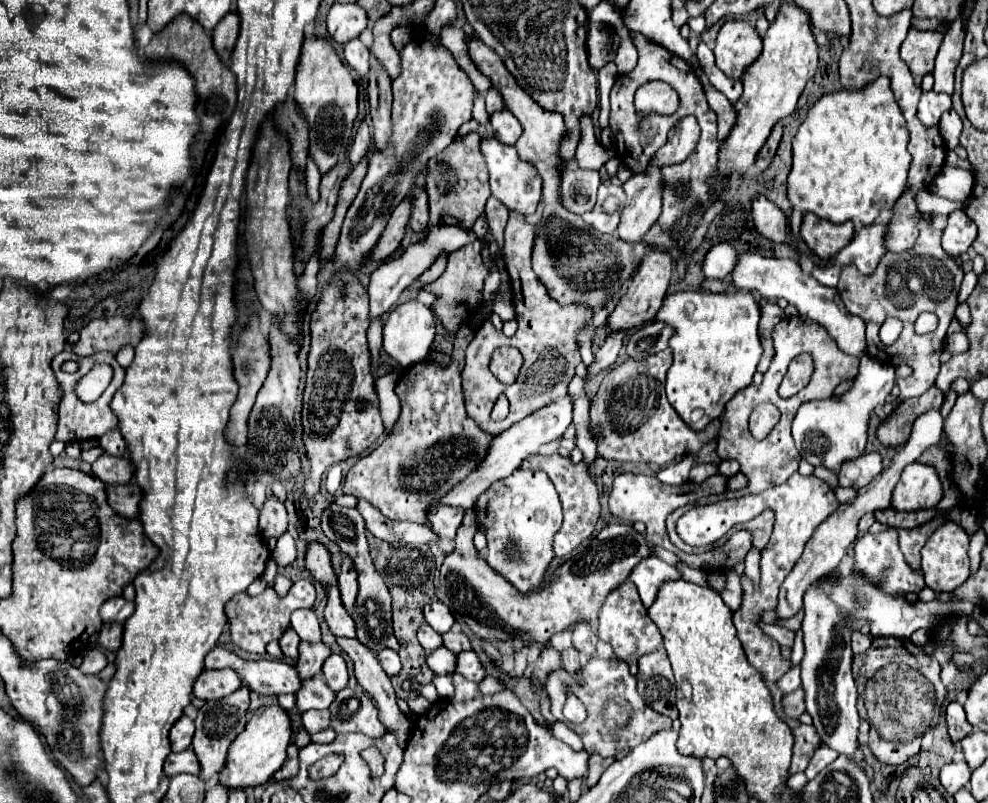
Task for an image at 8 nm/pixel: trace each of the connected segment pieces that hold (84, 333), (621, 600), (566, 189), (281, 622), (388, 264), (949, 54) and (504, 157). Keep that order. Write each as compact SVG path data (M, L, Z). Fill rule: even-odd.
M111 317L111 319L93 319L87 327L81 329L81 337L75 345L71 345L71 351L77 353L77 355L91 355L91 353L97 353L97 351L111 351L111 353L117 353L121 345L125 343L131 343L131 345L137 345L143 337L143 325L139 319L127 319L127 317Z
M623 581L605 599L605 603L599 611L599 639L607 641L613 647L617 659L623 659L629 665L631 675L637 673L637 659L645 653L655 651L663 643L661 633L657 631L655 623L647 617L647 609L641 605L637 589L631 581Z
M561 169L561 205L575 215L593 211L595 195L599 187L599 173L597 171L583 171L583 169Z
M305 579L295 581L285 597L279 597L273 591L273 587L267 587L257 597L251 597L247 593L239 593L225 607L227 621L229 621L229 627L231 627L231 639L243 651L249 651L249 653L255 653L255 655L265 655L267 643L279 641L281 635L285 633L291 613L297 611L297 609L311 609L313 603L315 603L315 587L313 587L311 581L305 581Z
M435 225L429 229L429 233L419 239L417 243L409 245L405 249L405 253L393 261L385 261L381 263L373 273L371 273L371 283L369 283L369 299L371 299L371 317L377 317L377 315L383 315L387 313L395 303L397 303L397 297L401 295L401 291L411 283L415 281L423 271L427 271L441 253L453 253L453 251L459 251L463 249L465 245L477 241L477 235L471 231L471 229L461 229L457 225Z
M957 19L945 33L945 41L935 59L935 87L933 91L953 93L953 77L957 61L961 59L963 51L963 37L965 37L965 19Z
M495 137L481 139L481 153L485 157L485 163L489 167L489 185L491 193L509 209L519 211L523 215L531 215L537 209L537 203L541 199L541 177L537 175L535 167L521 161L517 157L517 149L509 145L501 145Z

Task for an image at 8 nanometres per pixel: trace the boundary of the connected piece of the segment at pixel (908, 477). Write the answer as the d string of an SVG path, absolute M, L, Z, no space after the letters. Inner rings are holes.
M913 463L901 473L899 483L893 489L891 507L897 511L931 509L943 499L943 485L933 465Z

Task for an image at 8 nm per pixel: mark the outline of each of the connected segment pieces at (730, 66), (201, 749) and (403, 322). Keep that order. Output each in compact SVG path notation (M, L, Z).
M729 19L717 33L715 41L717 67L731 79L739 79L761 53L761 37L749 21Z
M241 687L241 689L237 689L237 693L231 693L227 697L207 701L199 709L199 715L195 719L197 731L193 735L193 751L201 763L203 779L209 779L221 771L231 741L245 729L245 711L247 709L249 709L249 689L247 687Z
M409 301L405 305L395 307L383 327L383 349L389 357L393 357L401 367L411 367L427 359L429 347L435 337L435 315L431 309L421 305L419 301Z

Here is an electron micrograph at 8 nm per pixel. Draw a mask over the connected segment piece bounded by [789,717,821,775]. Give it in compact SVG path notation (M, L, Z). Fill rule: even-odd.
M789 717L789 727L791 727L791 733L795 737L793 761L791 761L791 767L789 767L789 775L795 775L795 773L805 771L807 763L811 761L815 749L821 745L821 741L817 739L815 729L807 727L807 725L801 725L799 719Z

